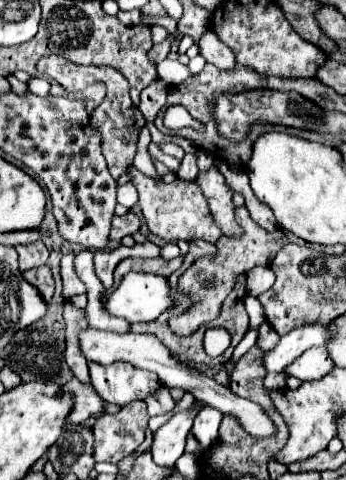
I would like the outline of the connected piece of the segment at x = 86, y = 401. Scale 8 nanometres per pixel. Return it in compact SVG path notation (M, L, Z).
M70 379L66 385L62 385L62 391L74 395L74 403L72 403L72 411L68 415L68 423L78 425L90 417L102 415L104 401L96 395L92 385L82 385L78 379Z

